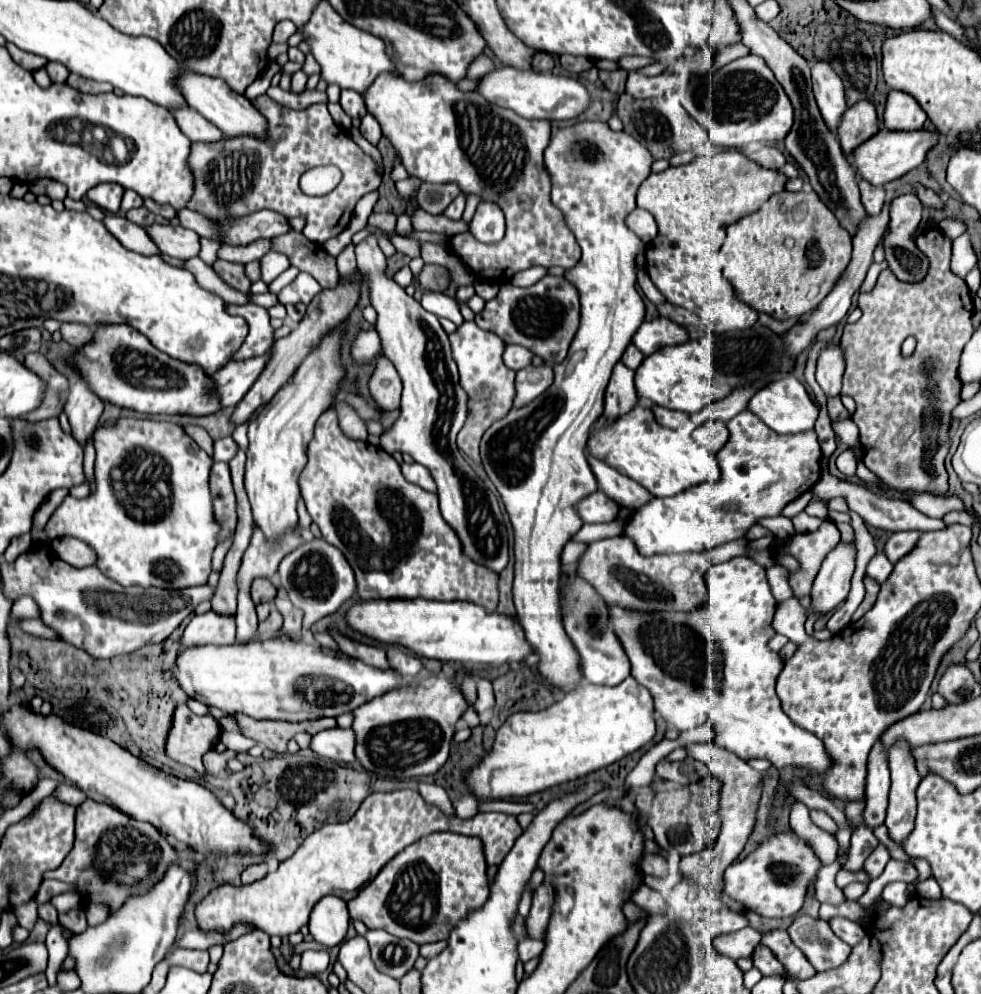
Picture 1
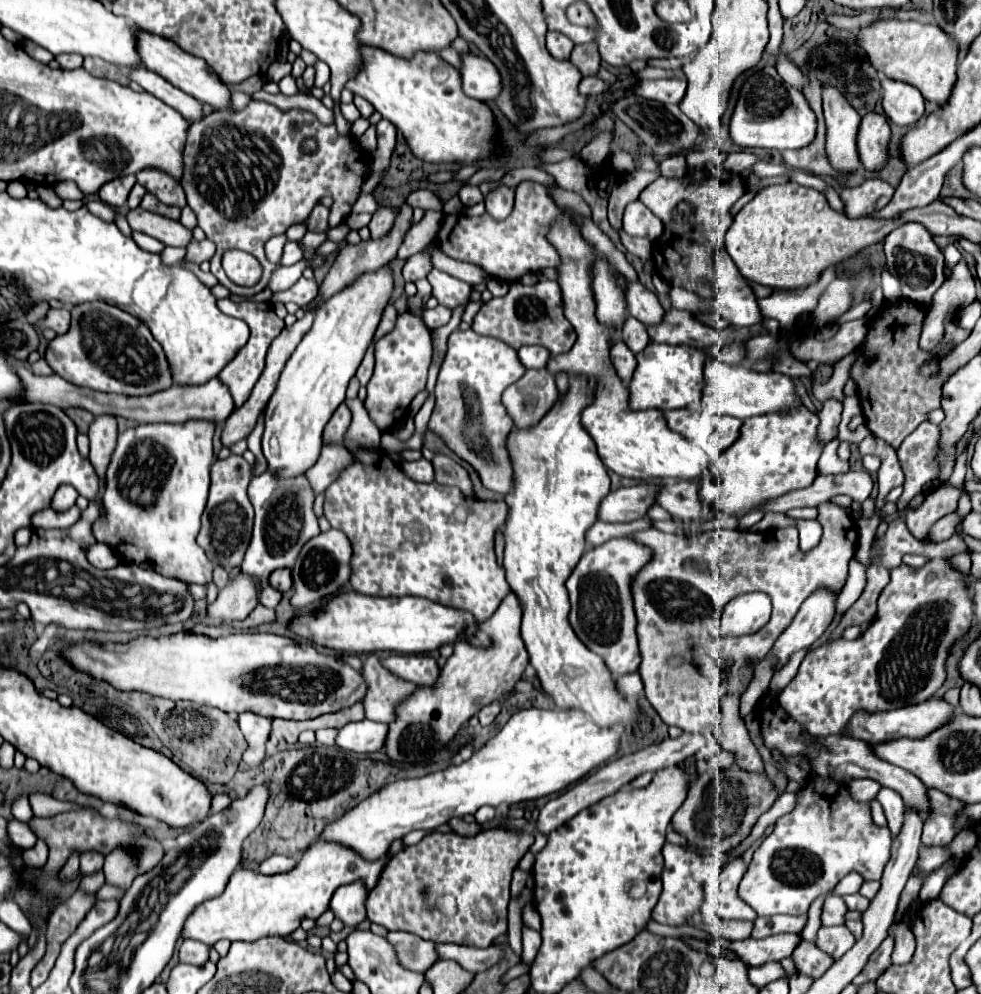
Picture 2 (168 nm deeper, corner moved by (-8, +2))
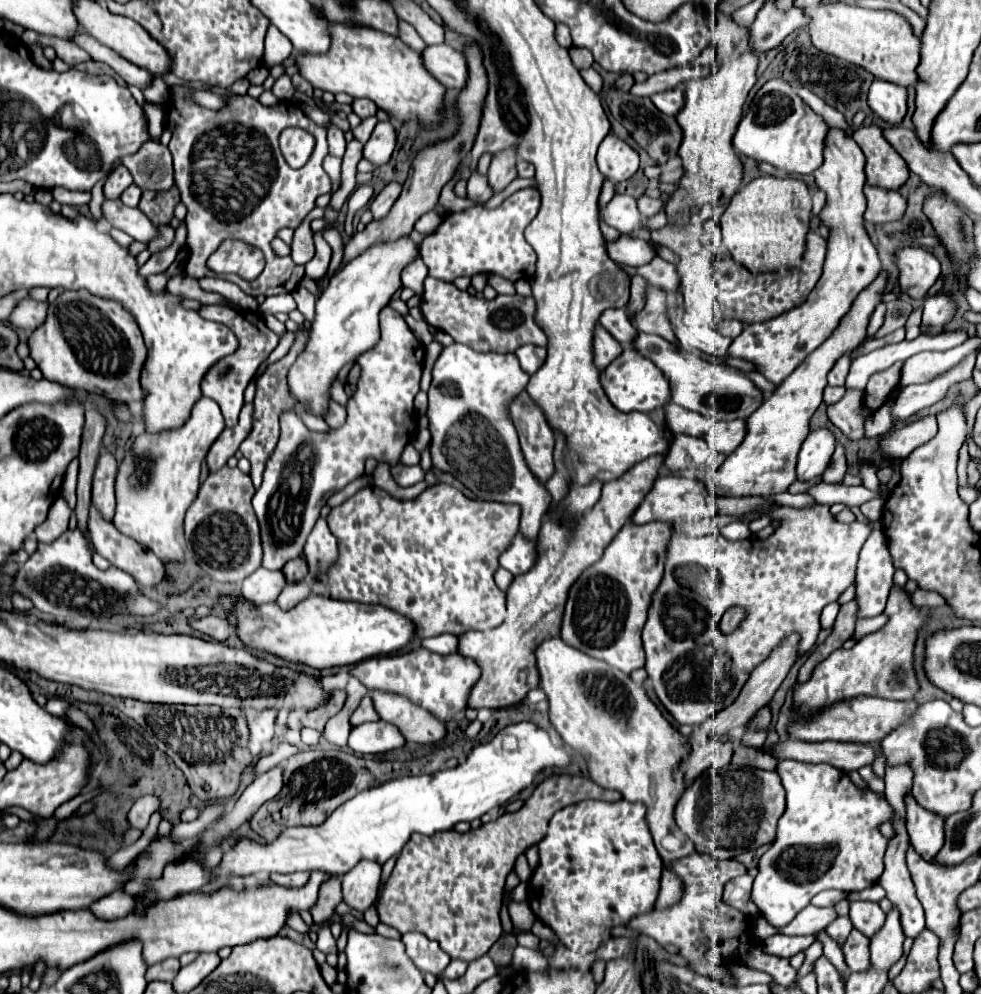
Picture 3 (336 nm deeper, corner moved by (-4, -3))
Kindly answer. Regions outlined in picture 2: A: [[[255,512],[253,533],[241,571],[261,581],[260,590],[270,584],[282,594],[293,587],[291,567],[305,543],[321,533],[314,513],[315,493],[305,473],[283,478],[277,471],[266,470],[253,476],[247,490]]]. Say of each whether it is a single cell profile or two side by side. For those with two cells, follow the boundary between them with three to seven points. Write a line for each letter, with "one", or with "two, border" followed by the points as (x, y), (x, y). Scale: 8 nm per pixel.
A: two, border (290, 568), (276, 568), (269, 575), (267, 580), (269, 583)

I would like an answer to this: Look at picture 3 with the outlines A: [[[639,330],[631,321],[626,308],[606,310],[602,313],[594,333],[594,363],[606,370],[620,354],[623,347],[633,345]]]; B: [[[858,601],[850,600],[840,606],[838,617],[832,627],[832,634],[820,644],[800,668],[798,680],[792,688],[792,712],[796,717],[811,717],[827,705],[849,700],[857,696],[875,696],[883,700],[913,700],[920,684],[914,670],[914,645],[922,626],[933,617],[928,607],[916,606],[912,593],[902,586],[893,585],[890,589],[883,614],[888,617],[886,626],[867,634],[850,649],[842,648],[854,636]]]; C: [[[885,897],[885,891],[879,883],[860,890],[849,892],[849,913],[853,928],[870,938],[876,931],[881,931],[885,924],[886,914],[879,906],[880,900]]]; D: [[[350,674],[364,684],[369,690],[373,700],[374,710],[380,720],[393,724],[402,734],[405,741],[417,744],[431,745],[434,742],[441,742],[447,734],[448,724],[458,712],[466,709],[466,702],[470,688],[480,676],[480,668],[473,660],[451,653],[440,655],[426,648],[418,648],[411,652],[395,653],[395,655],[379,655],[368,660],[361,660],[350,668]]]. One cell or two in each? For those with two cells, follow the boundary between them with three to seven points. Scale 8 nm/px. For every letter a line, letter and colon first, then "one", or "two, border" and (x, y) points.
A: two, border (599, 322), (611, 335), (623, 346)
B: two, border (841, 647), (834, 649), (820, 661), (812, 669), (807, 680), (804, 682), (797, 681)
C: two, border (849, 901), (868, 900), (878, 903)
D: two, border (370, 692), (372, 690), (382, 690), (405, 695), (447, 724)

